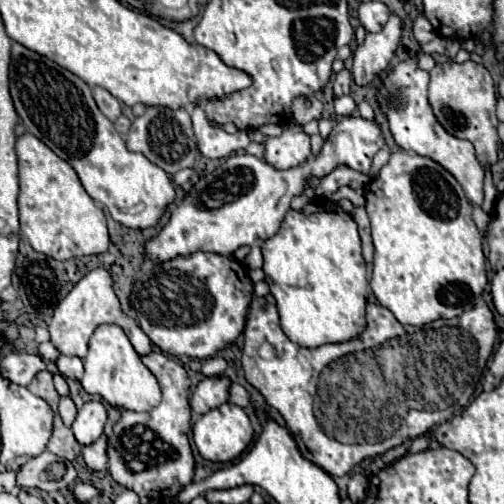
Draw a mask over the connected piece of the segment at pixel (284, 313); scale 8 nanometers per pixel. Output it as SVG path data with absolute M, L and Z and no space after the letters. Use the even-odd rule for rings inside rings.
M332 203L330 211L324 211L314 205L308 205L302 211L288 209L278 233L262 243L262 255L264 255L264 265L268 263L266 283L270 285L270 293L276 299L280 325L294 343L312 349L324 343L350 341L364 331L366 327L364 309L366 309L366 297L370 293L366 281L366 263L360 253L360 235L356 223L352 215L346 213L340 205ZM296 259L304 263L296 265L294 263Z

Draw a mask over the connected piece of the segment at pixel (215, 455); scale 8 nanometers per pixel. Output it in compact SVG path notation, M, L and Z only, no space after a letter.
M224 403L220 407L204 413L194 423L192 431L194 431L194 443L200 451L200 455L212 463L228 463L228 461L238 459L254 439L254 429L250 425L246 411L240 409L238 405L232 405L232 403Z

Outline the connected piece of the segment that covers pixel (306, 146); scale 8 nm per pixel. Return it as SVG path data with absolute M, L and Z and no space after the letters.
M286 125L280 137L264 137L260 131L248 133L252 141L260 141L266 147L266 161L276 169L290 169L310 159L310 137L296 125Z

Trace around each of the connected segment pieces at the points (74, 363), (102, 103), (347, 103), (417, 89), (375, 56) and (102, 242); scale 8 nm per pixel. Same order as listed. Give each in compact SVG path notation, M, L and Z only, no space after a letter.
M60 355L58 357L58 369L64 377L68 379L82 379L82 361L78 357L68 357L68 355Z
M94 87L92 89L92 95L100 107L100 111L110 119L110 121L116 121L120 115L122 115L122 105L116 97L112 97L106 89L102 87Z
M344 95L344 97L340 97L340 99L334 101L334 109L336 109L336 113L338 113L340 117L350 117L350 115L354 115L354 113L358 111L358 105L354 103L352 97Z
M410 55L382 77L382 83L376 93L378 105L380 105L382 113L388 117L390 131L400 147L410 149L418 155L426 155L426 157L434 159L436 163L440 163L444 169L448 169L456 177L456 181L462 185L470 203L480 205L484 199L484 193L482 193L484 167L478 163L478 159L474 155L474 145L466 139L458 139L458 137L450 135L438 123L434 111L430 111L428 81L430 81L430 73L418 67L418 55Z
M390 15L390 21L378 33L366 33L364 43L360 43L354 51L354 81L358 85L370 83L380 71L384 71L394 57L396 47L402 37L402 19L398 15Z
M30 133L18 137L16 155L20 177L20 231L30 241L30 245L38 253L58 261L108 251L110 235L106 227L106 215L86 193L72 165L60 159L50 147Z

